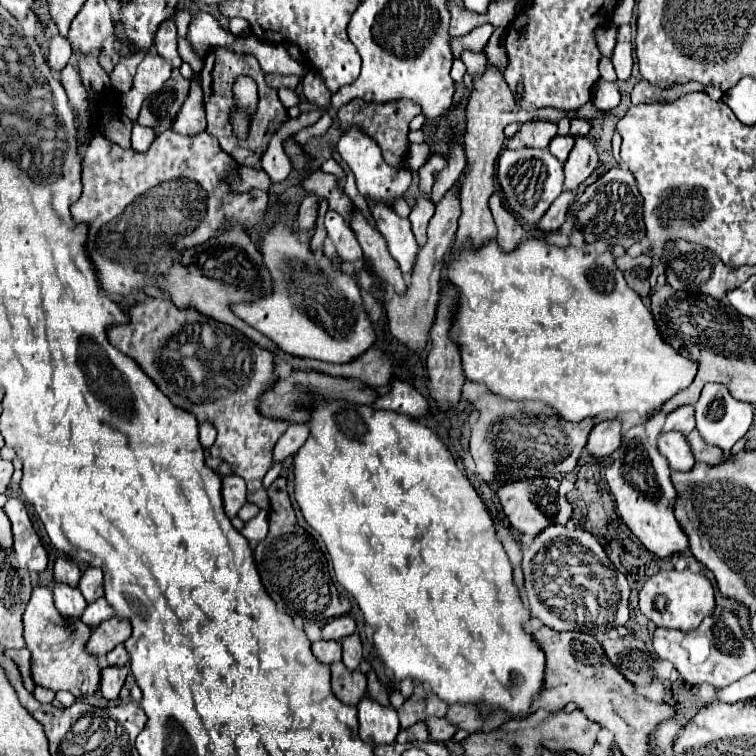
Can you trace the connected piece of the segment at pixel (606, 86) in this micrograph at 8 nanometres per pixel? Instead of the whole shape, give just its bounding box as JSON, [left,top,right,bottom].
[592,80,620,110]

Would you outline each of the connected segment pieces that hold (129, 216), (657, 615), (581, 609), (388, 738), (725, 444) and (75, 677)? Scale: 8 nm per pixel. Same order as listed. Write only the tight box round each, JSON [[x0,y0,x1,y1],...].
[[70,130,268,296],[638,568,716,632],[522,524,630,634],[358,696,400,746],[694,382,754,452],[24,586,100,698]]

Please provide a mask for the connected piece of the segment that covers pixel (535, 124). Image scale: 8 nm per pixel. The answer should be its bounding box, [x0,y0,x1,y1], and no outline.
[506,120,558,150]

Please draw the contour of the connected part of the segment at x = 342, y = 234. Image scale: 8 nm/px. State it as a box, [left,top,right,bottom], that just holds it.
[324,210,363,262]

